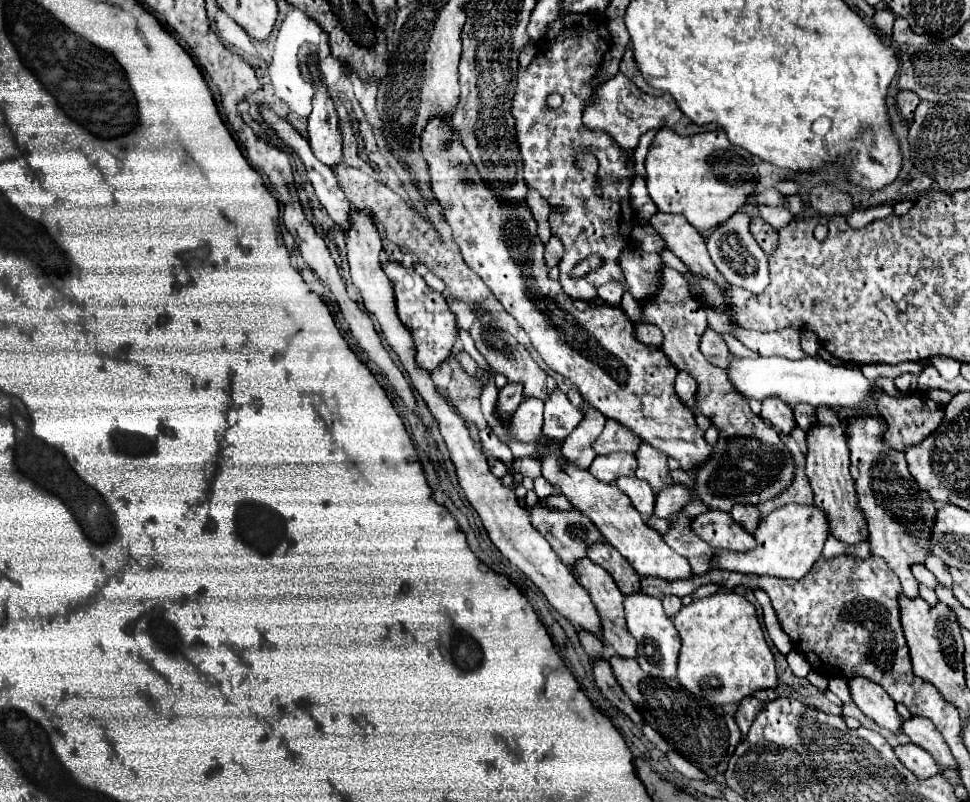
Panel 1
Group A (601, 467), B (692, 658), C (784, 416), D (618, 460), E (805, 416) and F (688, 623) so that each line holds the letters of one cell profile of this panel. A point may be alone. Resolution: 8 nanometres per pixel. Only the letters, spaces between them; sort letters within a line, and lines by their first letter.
A D
B F
C
E

